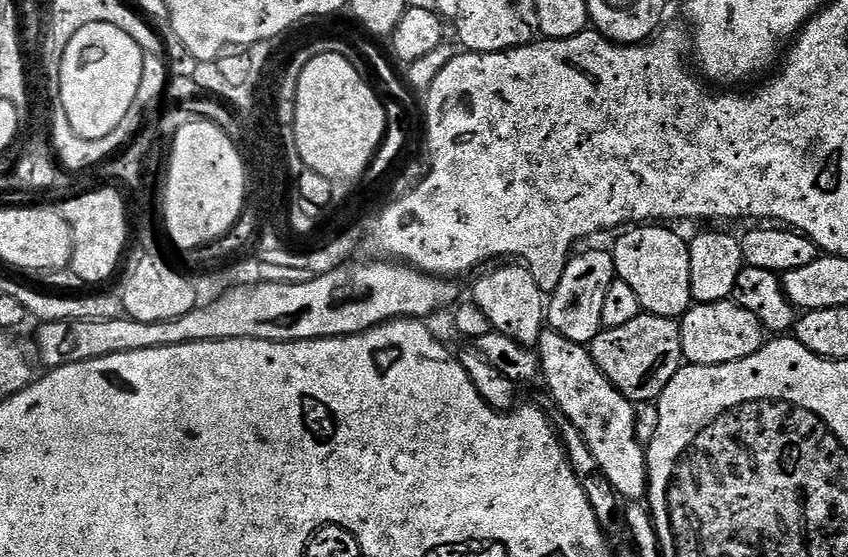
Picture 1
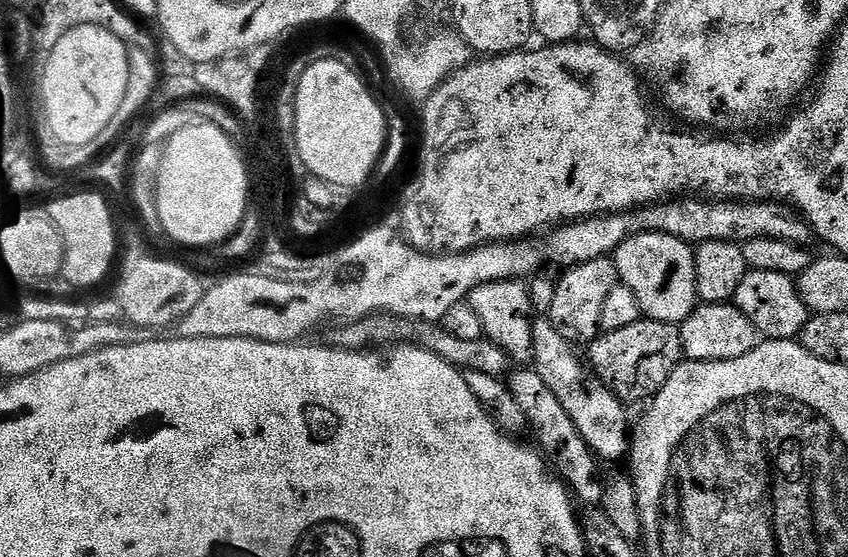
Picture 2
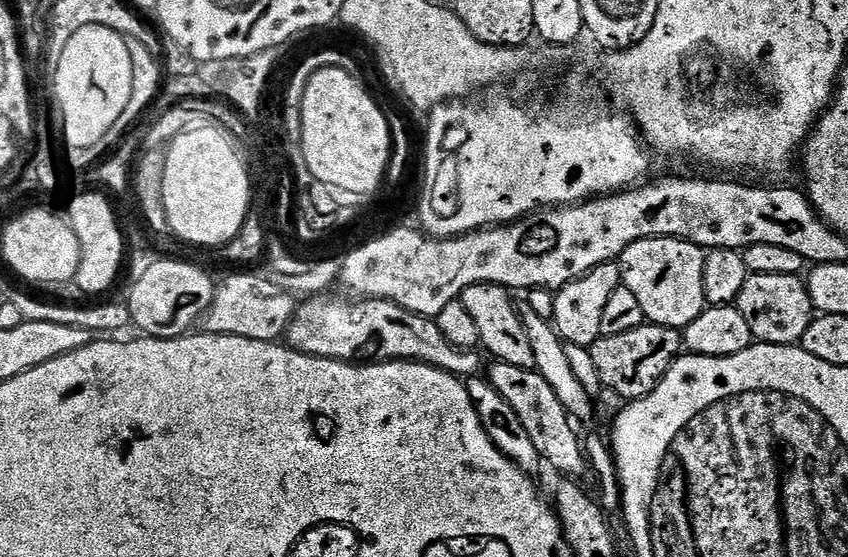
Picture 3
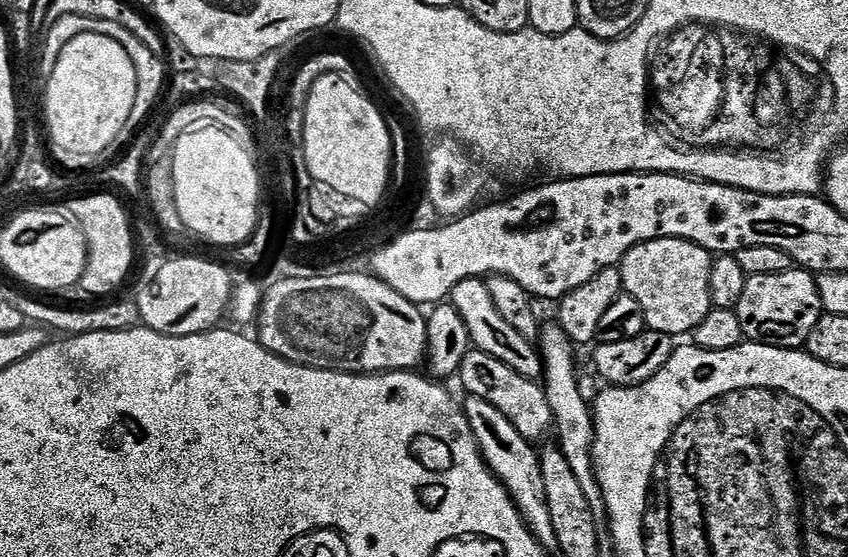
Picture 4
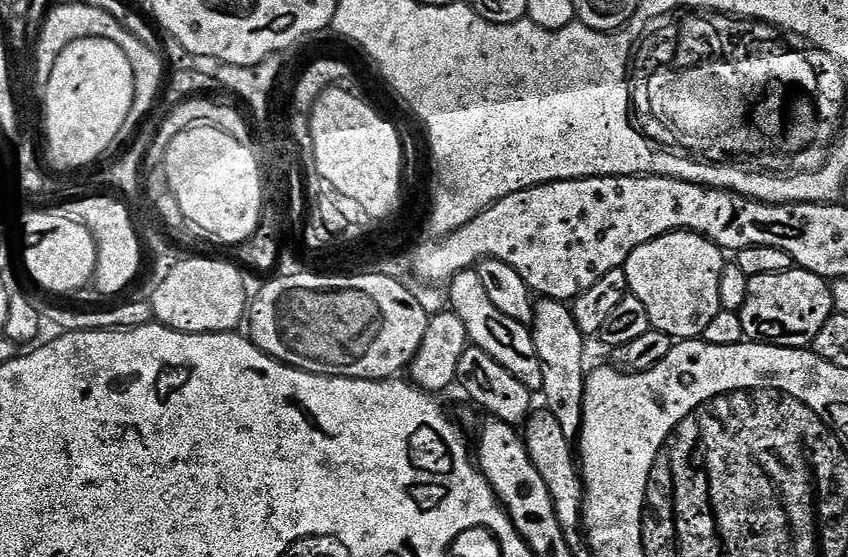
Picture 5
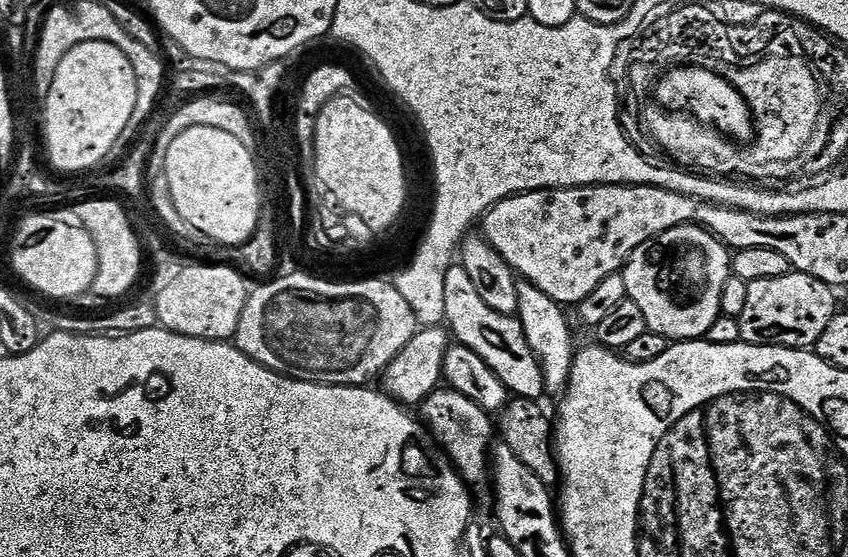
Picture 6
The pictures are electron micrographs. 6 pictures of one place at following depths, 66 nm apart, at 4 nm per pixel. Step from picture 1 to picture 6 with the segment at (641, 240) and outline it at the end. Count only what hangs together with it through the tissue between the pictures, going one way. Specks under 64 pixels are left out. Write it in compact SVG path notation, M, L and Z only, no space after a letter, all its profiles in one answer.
M683 224L638 246L638 250L628 255L628 263L622 271L628 299L638 302L642 314L646 314L648 331L664 336L669 342L699 340L707 337L710 326L714 326L714 322L722 314L722 286L726 286L728 277L732 275L732 256L728 245L699 224Z

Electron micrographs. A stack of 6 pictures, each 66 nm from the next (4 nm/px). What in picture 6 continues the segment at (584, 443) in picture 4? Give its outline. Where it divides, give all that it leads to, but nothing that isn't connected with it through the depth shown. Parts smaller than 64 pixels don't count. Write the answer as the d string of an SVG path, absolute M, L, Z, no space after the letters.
M517 279L518 286L518 319L526 334L526 342L530 342L530 350L534 350L540 369L544 375L544 391L550 397L563 397L568 389L568 379L572 373L572 359L578 351L578 344L572 341L572 324L568 321L565 305L554 302L550 294L542 294L538 286L530 281Z

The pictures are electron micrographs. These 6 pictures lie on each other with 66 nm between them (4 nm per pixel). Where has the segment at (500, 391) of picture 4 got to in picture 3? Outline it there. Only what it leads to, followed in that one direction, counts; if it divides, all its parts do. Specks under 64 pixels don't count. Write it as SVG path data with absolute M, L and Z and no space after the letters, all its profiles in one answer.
M492 362L489 368L487 365L486 379L517 412L522 426L526 426L526 434L530 434L530 439L534 441L534 450L538 450L541 461L547 467L549 464L554 471L562 472L560 474L566 478L581 478L580 476L589 475L586 448L582 440L580 444L580 436L575 428L577 425L573 417L568 415L566 406L558 402L558 394L554 394L554 386L550 386L550 382L546 382L546 378L542 378L540 372L522 366Z

